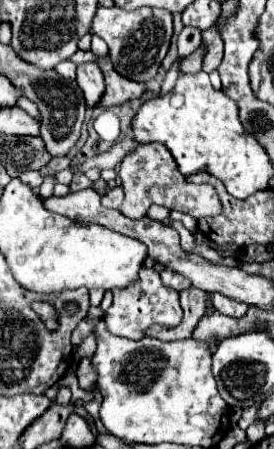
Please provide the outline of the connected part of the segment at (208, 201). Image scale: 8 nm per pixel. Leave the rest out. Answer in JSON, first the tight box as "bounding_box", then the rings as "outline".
{"bounding_box":[118,143,222,219],"outline":[[[162,143],[138,145],[134,151],[130,151],[130,155],[126,155],[118,173],[120,173],[124,195],[126,195],[118,211],[122,211],[122,215],[130,219],[140,219],[146,213],[146,209],[154,203],[164,205],[166,209],[178,209],[182,213],[188,213],[194,219],[214,217],[214,215],[220,215],[222,211],[222,203],[216,189],[212,185],[186,183],[184,175],[178,171],[174,163],[174,157]]]}

